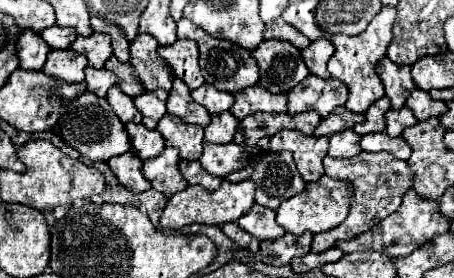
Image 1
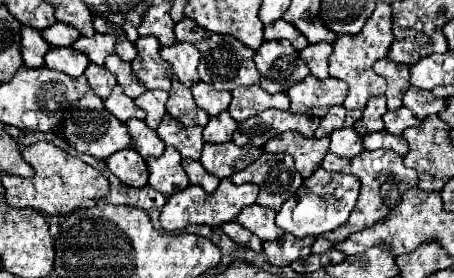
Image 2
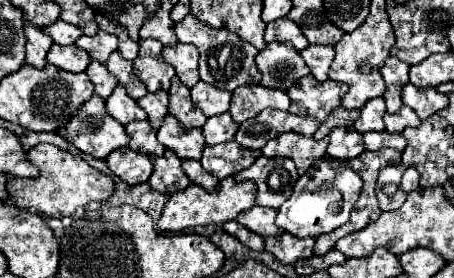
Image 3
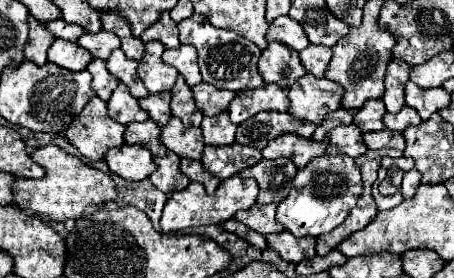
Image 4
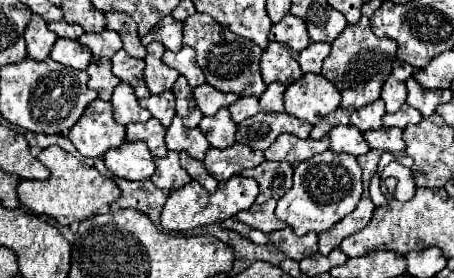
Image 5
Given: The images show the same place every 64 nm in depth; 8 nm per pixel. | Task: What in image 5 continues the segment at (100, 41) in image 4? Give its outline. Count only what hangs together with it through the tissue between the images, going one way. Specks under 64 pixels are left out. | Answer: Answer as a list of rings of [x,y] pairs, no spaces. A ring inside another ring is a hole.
[[[102,30],[98,34],[82,34],[78,42],[88,46],[94,56],[104,56],[104,58],[112,58],[112,54],[122,48],[120,36],[112,30]]]

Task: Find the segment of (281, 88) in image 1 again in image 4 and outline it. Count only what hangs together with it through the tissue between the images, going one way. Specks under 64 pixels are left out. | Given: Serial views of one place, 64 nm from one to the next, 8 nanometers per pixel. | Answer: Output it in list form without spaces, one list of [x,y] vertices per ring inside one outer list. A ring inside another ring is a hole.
[[[270,42],[268,48],[262,50],[258,72],[266,84],[278,84],[282,88],[290,88],[298,78],[306,74],[298,52],[282,42]]]

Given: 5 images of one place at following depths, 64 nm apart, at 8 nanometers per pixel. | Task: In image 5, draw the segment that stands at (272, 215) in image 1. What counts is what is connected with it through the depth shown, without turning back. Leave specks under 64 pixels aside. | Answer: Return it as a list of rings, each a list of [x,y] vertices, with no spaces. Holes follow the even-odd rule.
[[[268,200],[256,208],[250,208],[250,210],[242,210],[236,214],[236,218],[252,228],[258,228],[262,230],[264,234],[270,234],[274,230],[282,230],[286,228],[280,220],[276,220],[274,216],[274,208],[276,208],[276,200]]]

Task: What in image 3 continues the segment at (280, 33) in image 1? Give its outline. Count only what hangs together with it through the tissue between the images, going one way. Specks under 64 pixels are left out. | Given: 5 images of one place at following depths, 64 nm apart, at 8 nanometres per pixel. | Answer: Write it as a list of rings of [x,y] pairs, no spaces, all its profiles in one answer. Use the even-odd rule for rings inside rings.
[[[280,18],[272,24],[266,26],[266,32],[264,32],[264,40],[266,42],[290,42],[298,52],[304,50],[308,46],[308,40],[304,40],[304,34],[300,32],[300,28],[288,20],[288,18]]]

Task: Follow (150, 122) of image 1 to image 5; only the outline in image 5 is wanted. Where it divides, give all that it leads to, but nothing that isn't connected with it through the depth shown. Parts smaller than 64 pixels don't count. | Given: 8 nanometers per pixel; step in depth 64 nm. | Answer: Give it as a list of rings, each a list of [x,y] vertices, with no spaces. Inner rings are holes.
[[[162,92],[158,96],[150,96],[140,100],[140,106],[146,108],[156,120],[160,120],[160,124],[166,128],[174,116],[174,96],[172,92]]]

